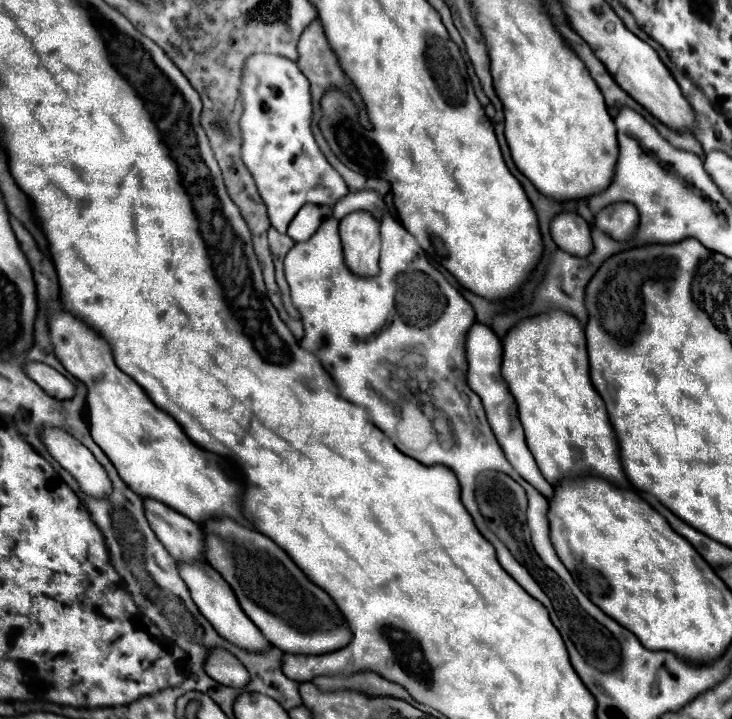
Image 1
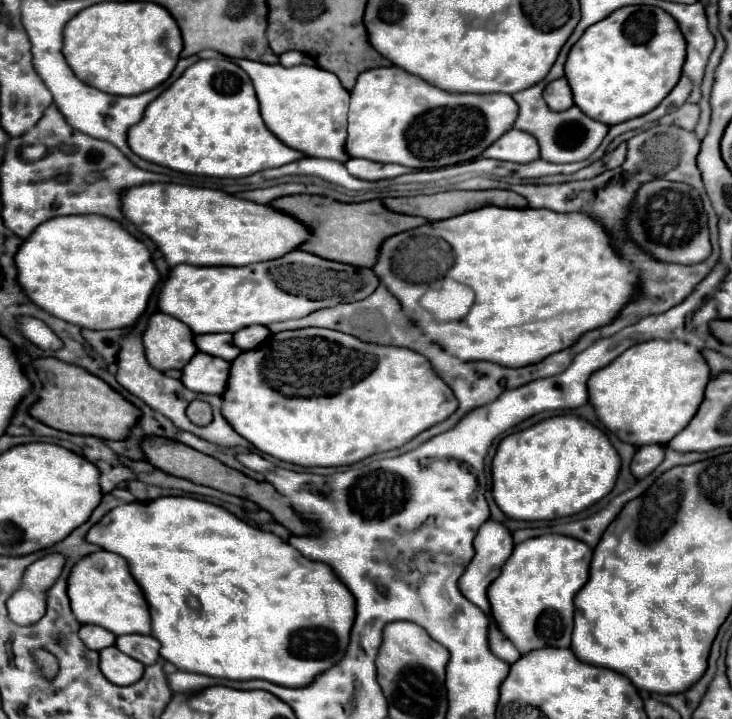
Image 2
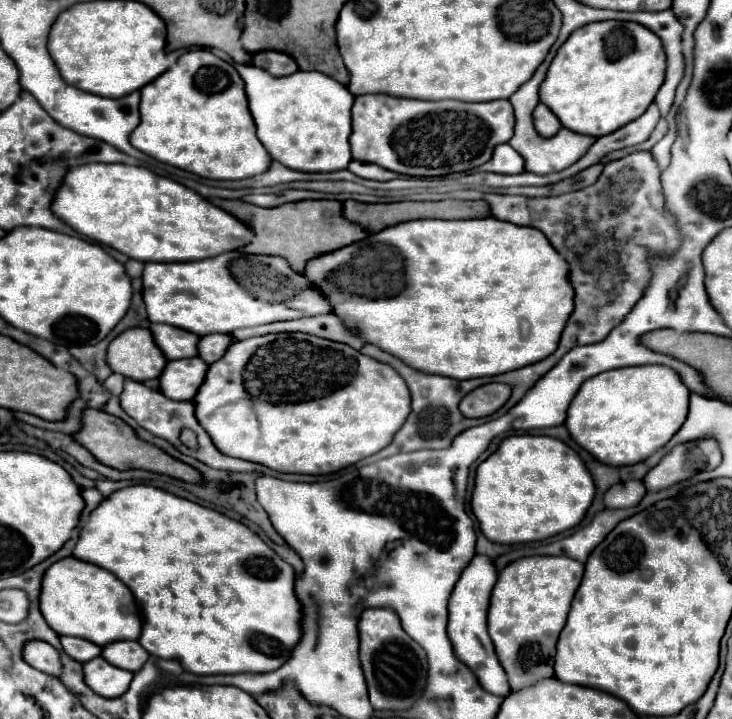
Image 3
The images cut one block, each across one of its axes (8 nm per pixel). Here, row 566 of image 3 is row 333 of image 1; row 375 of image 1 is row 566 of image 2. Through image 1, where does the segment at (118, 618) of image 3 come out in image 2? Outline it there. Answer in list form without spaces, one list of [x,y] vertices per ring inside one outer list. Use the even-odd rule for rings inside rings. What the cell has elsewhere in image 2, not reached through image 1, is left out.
[[[98,550],[78,560],[68,576],[68,598],[72,614],[80,624],[102,626],[114,636],[150,634],[150,612],[144,594],[130,576],[126,560],[114,552]]]

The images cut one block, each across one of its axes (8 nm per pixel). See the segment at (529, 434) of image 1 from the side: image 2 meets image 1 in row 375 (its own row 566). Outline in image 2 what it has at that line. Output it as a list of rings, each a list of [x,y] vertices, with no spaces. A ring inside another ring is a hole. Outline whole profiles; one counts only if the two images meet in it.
[[[558,534],[532,538],[514,548],[500,576],[490,584],[488,600],[500,632],[520,654],[540,648],[570,648],[574,594],[588,580],[590,558],[590,546]]]

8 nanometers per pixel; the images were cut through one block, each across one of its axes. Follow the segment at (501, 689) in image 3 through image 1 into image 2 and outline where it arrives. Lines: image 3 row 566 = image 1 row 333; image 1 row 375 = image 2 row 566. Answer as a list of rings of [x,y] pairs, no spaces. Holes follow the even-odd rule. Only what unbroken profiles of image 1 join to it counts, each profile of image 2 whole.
[[[494,520],[484,522],[484,526],[478,530],[478,534],[476,534],[476,538],[474,538],[474,550],[476,550],[476,554],[474,554],[472,562],[468,564],[466,572],[462,574],[462,578],[458,580],[460,592],[462,592],[470,602],[474,602],[488,618],[490,618],[490,602],[488,602],[486,590],[488,590],[490,582],[498,578],[500,568],[504,566],[504,562],[506,562],[508,556],[512,554],[512,548],[514,548],[512,536],[510,536],[510,532],[508,532],[502,524],[498,524],[498,522],[494,522]]]

